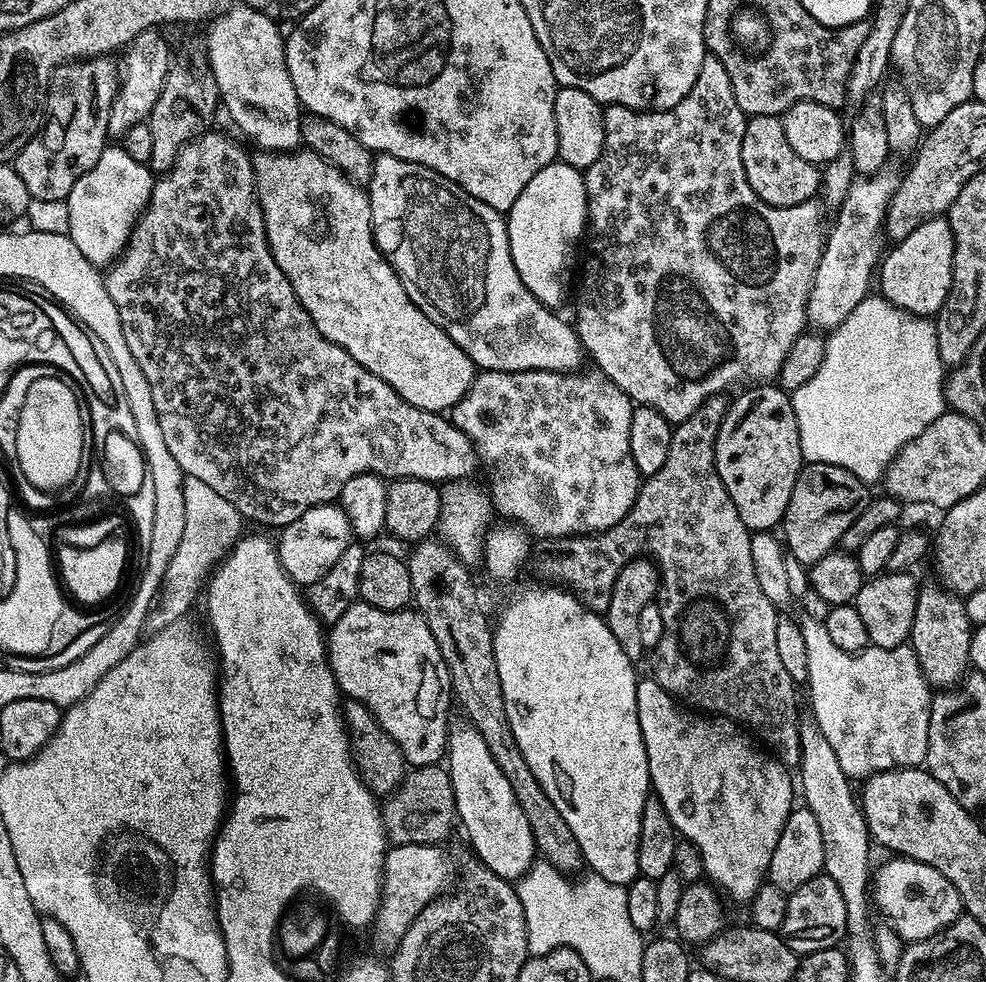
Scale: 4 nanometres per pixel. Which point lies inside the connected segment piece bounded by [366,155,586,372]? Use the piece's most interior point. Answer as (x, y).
(451, 253)

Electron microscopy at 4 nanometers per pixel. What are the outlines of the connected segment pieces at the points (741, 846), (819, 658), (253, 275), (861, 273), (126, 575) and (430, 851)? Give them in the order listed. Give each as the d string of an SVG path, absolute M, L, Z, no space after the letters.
M637 679L636 705L638 726L642 730L642 742L646 746L648 769L652 775L651 791L662 802L666 814L670 814L670 822L677 833L698 846L705 877L729 901L737 900L747 905L765 883L774 846L778 846L778 834L782 834L782 826L792 813L793 773L771 751L756 748L757 741L741 725L708 714L697 714L681 706L656 679L647 679Z
M805 615L799 621L802 638L806 638L806 655L810 674L806 691L812 703L811 719L818 722L826 742L838 754L838 766L849 778L867 778L876 772L891 768L915 768L923 765L928 758L928 731L933 689L918 666L918 658L908 644L897 648L866 647L860 652L847 652L834 646L823 620Z
M209 130L182 146L178 158L174 158L174 166L153 183L151 199L136 219L127 246L104 276L104 285L118 309L118 319L122 321L122 334L130 346L130 354L134 354L146 382L150 382L150 395L154 397L154 411L162 425L162 438L166 438L166 447L174 462L178 462L185 476L206 482L206 486L210 486L221 498L226 498L226 502L230 502L245 521L269 524L275 530L283 530L287 524L294 522L294 518L302 518L302 514L314 506L339 501L342 486L350 482L350 478L358 478L358 474L369 472L384 477L388 482L418 478L429 480L434 485L464 482L475 477L472 475L478 465L476 448L462 430L455 428L447 415L410 406L410 402L386 386L382 378L354 362L342 346L327 340L318 326L314 326L310 314L306 314L302 302L298 302L294 286L290 286L286 274L278 270L278 262L274 262L272 257L256 197L256 175L249 152L238 141L216 131Z
M881 170L853 180L846 198L838 206L836 222L827 229L824 253L808 295L808 324L813 329L837 328L852 313L854 306L861 304L873 291L874 277L886 248L884 222L901 179L888 171Z
M117 526L115 530L105 527L103 530L92 532L93 545L100 544L100 538L110 538L110 542L118 542L124 548L124 558L122 558L122 566L120 566L120 572L118 572L114 588L100 600L91 600L90 598L79 600L77 590L58 588L60 591L60 612L58 612L58 616L54 620L54 626L52 626L48 642L46 642L46 646L42 650L38 650L38 656L58 654L58 650L64 649L69 642L74 642L74 638L78 638L78 634L82 634L82 630L90 630L90 626L108 624L109 621L119 616L127 608L129 600L136 593L136 588L140 584L140 575L144 573L145 537L139 536L134 530L126 532L126 530L122 530Z
M397 844L389 847L384 856L384 889L380 895L380 909L376 911L374 921L376 944L385 954L395 952L414 918L418 918L430 902L440 899L453 887L452 860L444 850L434 844Z

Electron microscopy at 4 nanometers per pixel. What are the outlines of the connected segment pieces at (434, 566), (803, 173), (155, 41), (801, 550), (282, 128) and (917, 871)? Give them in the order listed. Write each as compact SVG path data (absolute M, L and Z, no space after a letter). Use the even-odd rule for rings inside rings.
M436 539L419 541L409 551L413 552L406 556L415 611L424 617L426 626L430 626L430 634L434 634L438 642L438 650L442 650L442 658L452 679L455 703L468 715L465 716L467 723L482 734L490 750L490 758L498 762L498 770L506 774L506 782L510 782L510 790L514 790L514 798L518 798L518 806L522 806L522 814L526 814L526 822L530 822L537 853L559 872L579 873L585 867L582 850L570 826L566 826L566 818L558 814L558 806L550 802L550 794L542 790L542 782L534 778L534 770L526 766L526 758L522 758L522 750L518 750L518 742L514 742L514 730L510 730L510 718L506 718L502 682L498 682L498 666L494 662L494 628L490 616L488 620L480 605L476 584L468 573L471 572L469 565L463 564L443 539Z
M754 116L748 120L742 134L742 170L746 170L750 190L754 190L762 202L775 208L798 206L820 192L821 169L806 162L806 158L801 158L791 148L784 121L779 116Z
M149 30L138 34L123 53L125 56L120 72L120 88L116 92L114 106L110 106L109 137L123 138L130 126L145 123L154 110L154 102L158 102L158 94L162 94L162 82L166 82L170 55L168 40L160 32L163 31Z
M805 463L791 491L782 521L782 540L787 554L798 558L802 565L810 566L827 552L833 551L839 545L842 534L850 530L858 514L862 514L862 510L866 510L866 506L874 499L873 493L868 492L871 492L869 485L854 478L854 474L845 468Z
M242 2L233 3L231 8L227 8L225 12L220 13L207 25L208 28L208 40L205 41L205 47L208 50L208 61L211 63L211 72L214 74L215 84L218 86L220 92L219 101L224 106L231 118L231 120L256 144L255 147L262 149L263 151L285 152L293 151L301 145L301 122L302 109L300 107L300 99L297 96L297 91L294 89L294 84L290 79L290 74L286 68L285 58L285 37L280 36L281 25L270 19L266 14L262 14L258 10L254 10L250 6L246 6Z
M888 858L884 865L874 872L874 883L870 892L874 904L880 907L887 927L900 935L901 941L925 940L950 926L964 912L964 903L954 890L952 883L938 870L925 868L917 860Z

